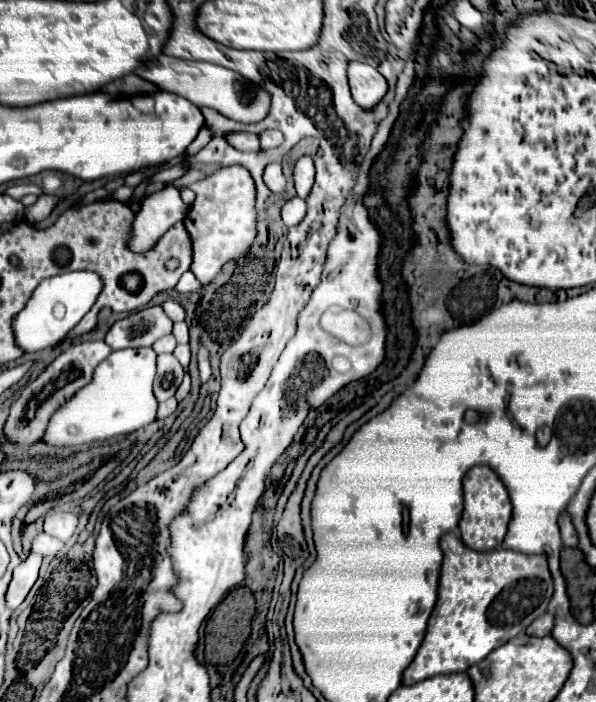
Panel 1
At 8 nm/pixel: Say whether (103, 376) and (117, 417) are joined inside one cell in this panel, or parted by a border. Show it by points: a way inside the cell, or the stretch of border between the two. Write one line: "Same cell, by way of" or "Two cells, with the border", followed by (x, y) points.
Same cell, by way of (125, 416)

